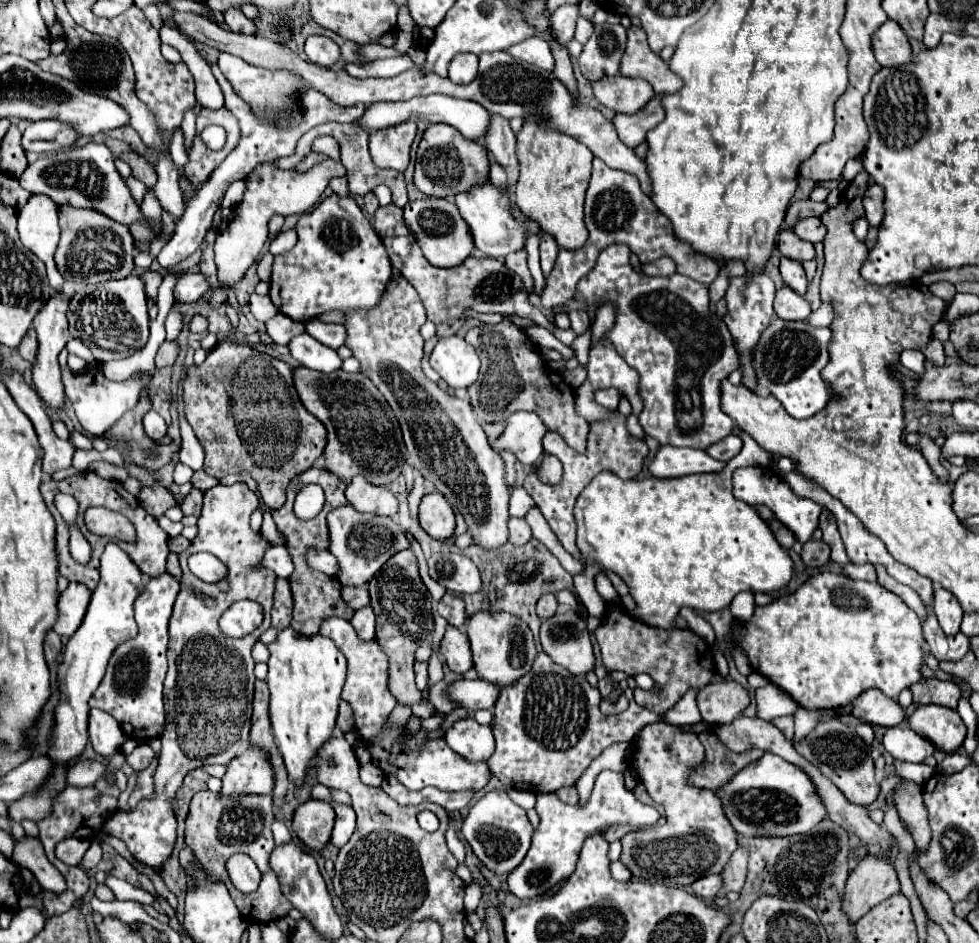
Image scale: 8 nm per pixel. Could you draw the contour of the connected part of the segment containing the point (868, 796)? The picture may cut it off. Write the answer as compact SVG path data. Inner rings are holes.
M834 717L834 719L822 721L794 747L804 759L808 759L814 767L818 767L844 793L844 797L850 803L868 807L872 801L876 801L880 793L880 785L874 779L874 763L870 757L870 747L840 719Z

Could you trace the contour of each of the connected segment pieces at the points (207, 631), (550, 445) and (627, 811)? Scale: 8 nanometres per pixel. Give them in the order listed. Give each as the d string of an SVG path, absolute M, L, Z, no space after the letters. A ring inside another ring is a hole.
M234 483L234 485L216 485L204 493L204 505L202 505L202 515L196 523L198 535L192 539L190 547L180 553L180 567L182 567L182 577L180 577L180 593L174 603L174 613L170 619L170 643L168 643L168 673L164 679L164 709L166 709L166 727L160 737L162 749L158 757L158 767L154 773L154 793L146 799L142 799L136 809L124 809L116 811L110 815L102 831L108 835L118 837L120 841L126 843L128 851L132 857L154 871L160 871L162 865L170 859L170 853L174 849L176 841L176 815L172 801L176 799L178 789L182 787L182 781L188 771L202 767L202 765L228 765L236 755L242 745L248 745L248 733L250 733L250 715L252 715L252 693L254 693L254 661L252 661L252 647L258 641L258 637L270 627L270 609L272 609L272 595L274 595L274 581L276 573L266 569L266 567L256 567L252 569L250 565L260 565L264 551L270 547L268 539L258 531L252 531L250 527L250 515L258 507L258 495L252 493L246 483ZM196 551L210 551L214 553L226 567L228 575L218 581L216 585L204 583L196 579L190 569L188 569L188 558L190 553ZM240 599L250 599L262 605L264 609L264 621L262 625L252 631L250 635L242 639L230 639L220 633L218 629L218 619L222 613L236 601Z
M614 409L610 419L602 419L598 423L590 425L588 431L588 441L586 441L586 453L576 453L572 447L566 445L566 441L558 435L548 431L544 435L544 453L552 453L554 457L558 457L564 465L564 477L558 485L546 485L538 479L538 467L532 467L530 473L524 479L524 489L528 491L528 495L534 499L536 507L542 511L544 519L548 521L550 529L556 533L558 541L562 543L562 547L576 559L584 561L584 557L580 555L578 547L576 547L576 521L572 515L576 497L582 493L582 489L602 471L612 471L622 479L634 479L642 467L644 467L644 459L648 455L648 445L644 439L638 439L634 435L630 435L630 431L626 429L626 417Z
M602 771L596 777L592 795L586 805L572 807L562 803L556 793L550 793L536 795L536 811L540 815L540 825L532 835L532 845L524 861L508 875L508 889L518 899L542 895L556 883L564 881L574 871L582 843L588 835L606 833L612 825L630 825L634 831L638 831L652 827L658 821L658 811L650 809L650 805L640 803L636 795L624 787L624 775L616 771Z

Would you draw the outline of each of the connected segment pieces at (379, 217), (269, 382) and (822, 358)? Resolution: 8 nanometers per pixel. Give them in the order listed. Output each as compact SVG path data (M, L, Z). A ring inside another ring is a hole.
M396 205L378 207L378 211L374 213L374 229L382 237L386 249L388 249L388 255L392 259L392 265L418 291L418 295L420 295L420 299L422 299L422 303L426 307L428 319L432 323L436 323L436 327L438 327L438 337L456 335L456 331L466 321L464 311L466 309L476 309L478 313L502 313L502 315L530 317L530 319L534 319L534 323L544 325L546 329L550 329L564 345L570 345L574 341L576 335L570 329L568 331L556 329L556 327L552 327L548 323L546 317L544 319L538 317L536 307L528 301L528 295L526 295L526 291L522 287L522 281L504 263L500 263L496 259L486 259L486 257L468 257L462 265L452 267L452 269L432 267L426 261L426 257L422 255L416 239L412 237L412 233L404 225L402 209L396 207Z
M224 339L208 353L206 361L200 367L192 365L190 369L186 369L182 387L186 421L192 425L198 441L206 451L204 471L216 479L222 479L228 473L248 471L258 483L258 493L268 509L282 507L290 479L310 469L324 453L326 427L302 405L294 389L292 367L280 359L270 357L268 353L260 353L250 345Z
M772 317L770 327L754 347L754 371L758 385L766 387L792 417L812 417L834 397L834 389L822 379L820 371L828 363L830 327L812 327L808 321L784 321Z

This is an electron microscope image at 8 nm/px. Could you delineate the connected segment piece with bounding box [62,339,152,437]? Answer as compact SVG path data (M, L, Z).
M70 339L68 345L66 345L66 349L90 363L90 367L84 373L72 373L70 369L62 371L62 381L64 381L64 387L66 387L66 395L70 397L70 401L74 405L74 411L76 411L76 417L78 417L82 429L86 431L86 435L90 435L90 437L102 437L108 427L112 427L130 407L134 407L138 403L140 391L146 385L150 385L152 375L150 373L134 373L126 381L112 383L112 381L108 381L108 379L102 377L102 365L94 361L90 349L86 345L82 345L78 339Z

